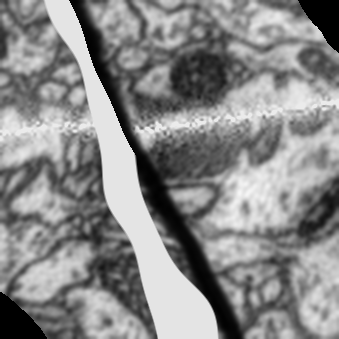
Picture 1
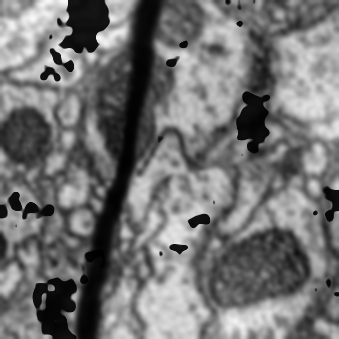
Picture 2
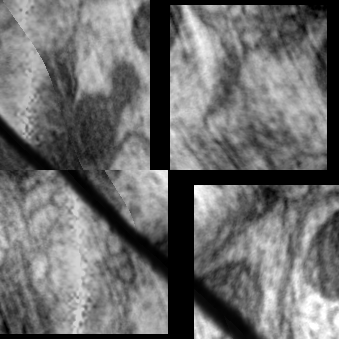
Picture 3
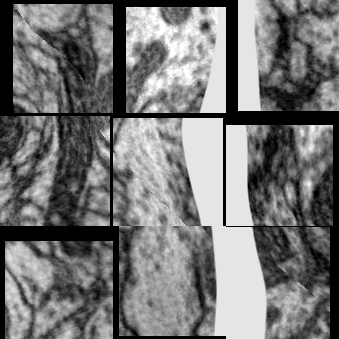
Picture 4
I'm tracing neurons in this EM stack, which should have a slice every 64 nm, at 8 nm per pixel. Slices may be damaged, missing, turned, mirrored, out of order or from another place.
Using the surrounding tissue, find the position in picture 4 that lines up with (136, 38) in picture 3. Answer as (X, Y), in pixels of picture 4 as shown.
(164, 14)

